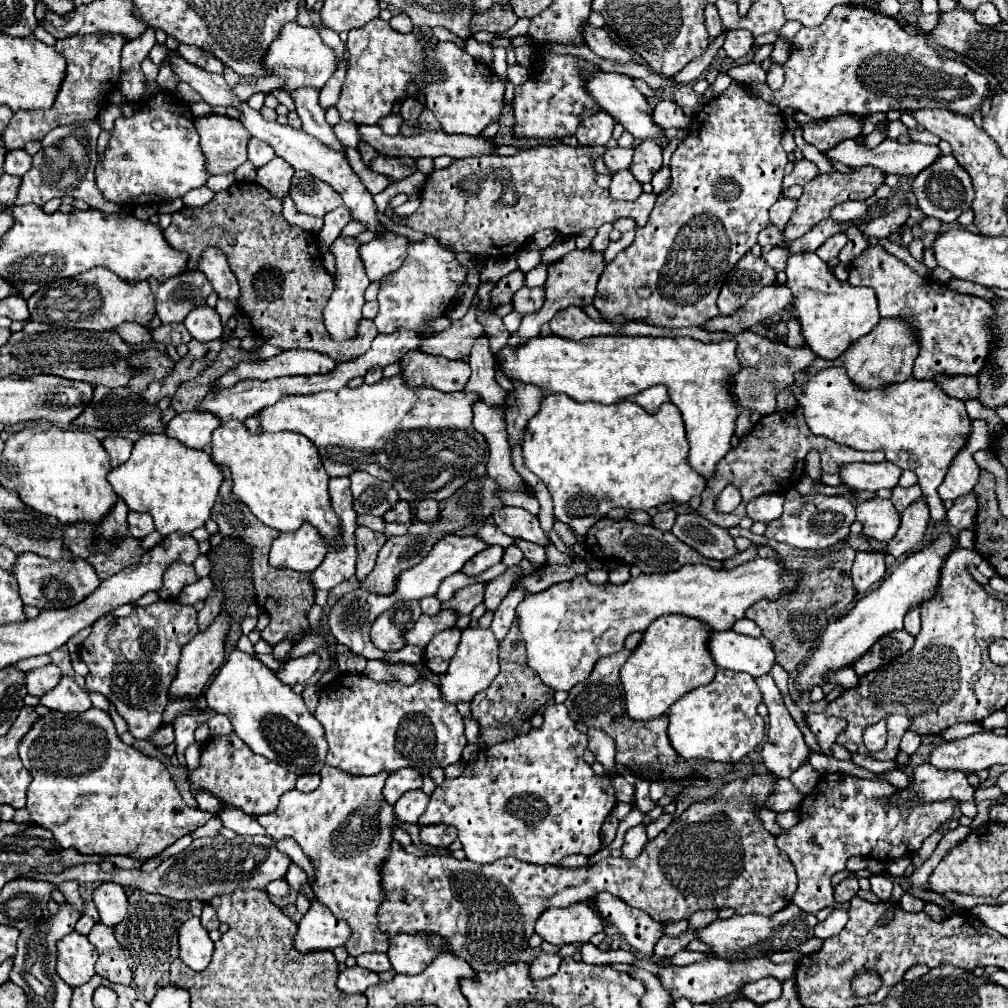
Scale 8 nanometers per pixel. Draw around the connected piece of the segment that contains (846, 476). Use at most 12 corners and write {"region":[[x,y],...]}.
{"region":[[892,462],[848,464],[840,476],[856,490],[894,488],[902,470]]}

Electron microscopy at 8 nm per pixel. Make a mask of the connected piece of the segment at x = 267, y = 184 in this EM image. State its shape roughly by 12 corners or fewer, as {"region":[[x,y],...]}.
{"region":[[280,158],[258,168],[256,182],[272,196],[290,190],[294,168]]}

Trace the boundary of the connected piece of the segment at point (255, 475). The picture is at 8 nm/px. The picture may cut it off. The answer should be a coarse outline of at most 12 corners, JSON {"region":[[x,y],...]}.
{"region":[[296,432],[212,434],[212,458],[260,522],[310,522],[328,548],[340,518],[316,446]]}

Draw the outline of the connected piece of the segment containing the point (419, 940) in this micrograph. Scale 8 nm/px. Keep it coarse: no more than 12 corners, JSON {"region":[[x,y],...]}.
{"region":[[396,934],[388,958],[420,974],[446,944],[436,934]]}

